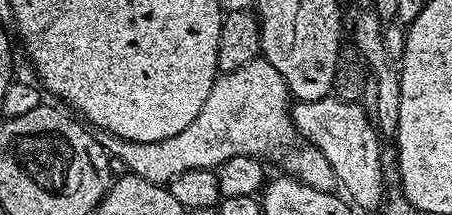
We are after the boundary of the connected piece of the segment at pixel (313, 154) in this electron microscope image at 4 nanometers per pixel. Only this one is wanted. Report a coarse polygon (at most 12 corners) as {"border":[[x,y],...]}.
{"border":[[273,63],[219,73],[177,135],[97,143],[130,176],[166,186],[237,155],[336,192],[329,159],[291,118]]}

